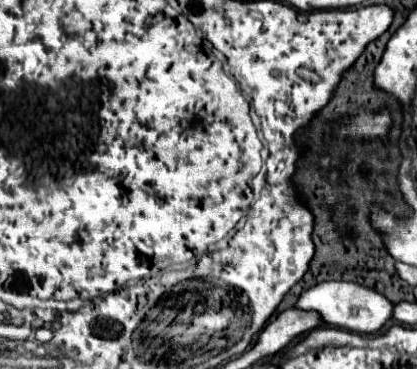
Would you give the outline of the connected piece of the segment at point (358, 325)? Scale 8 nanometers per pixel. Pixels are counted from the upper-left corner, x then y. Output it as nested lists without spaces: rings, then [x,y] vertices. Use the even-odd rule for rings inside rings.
[[[351,281],[317,283],[315,287],[311,287],[309,291],[305,291],[299,297],[295,307],[305,309],[305,311],[307,309],[317,311],[317,313],[321,313],[321,317],[327,325],[349,329],[355,333],[377,333],[391,319],[391,309],[395,309],[395,305],[387,297],[383,297],[381,293],[377,293],[369,287],[363,287],[359,283],[351,283]]]

